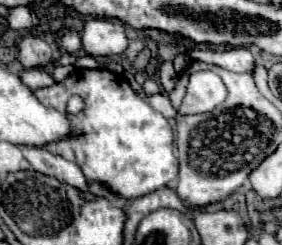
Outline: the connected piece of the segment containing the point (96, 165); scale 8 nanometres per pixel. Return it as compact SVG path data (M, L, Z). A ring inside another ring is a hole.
M76 69L64 81L36 89L34 95L46 107L58 109L60 113L66 113L70 95L84 99L86 105L78 115L66 115L72 135L44 145L44 149L76 163L88 183L104 183L114 195L130 201L162 189L176 179L178 161L172 151L172 131L166 117L136 95L122 75L106 69Z

